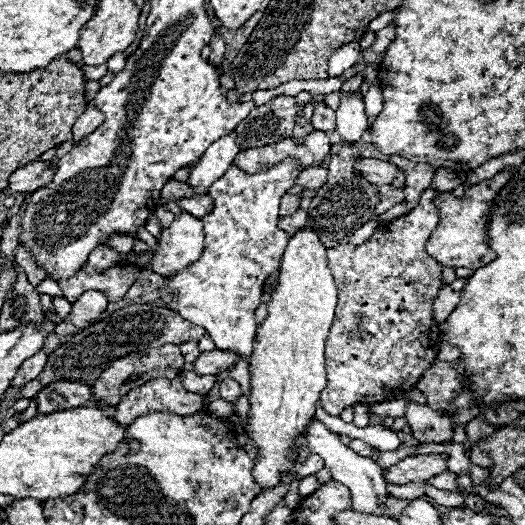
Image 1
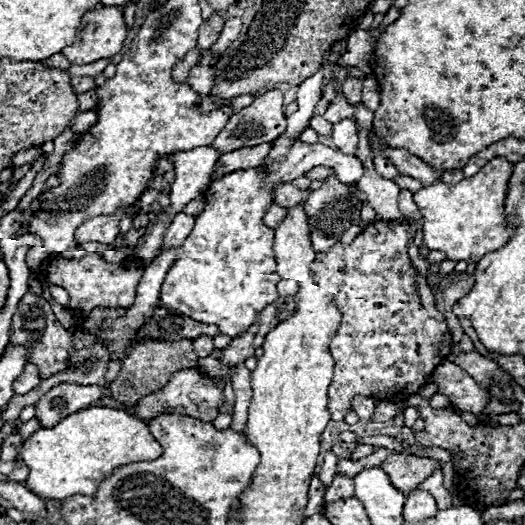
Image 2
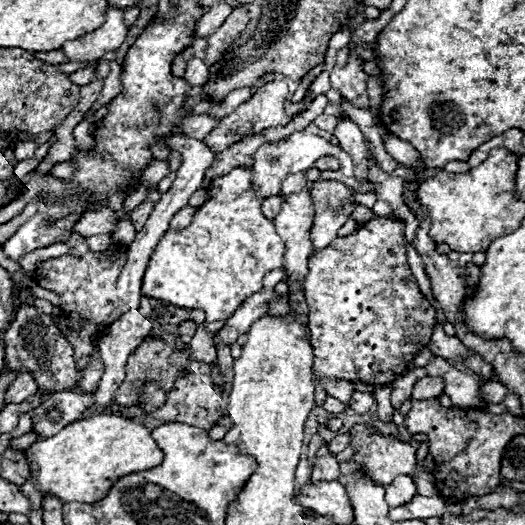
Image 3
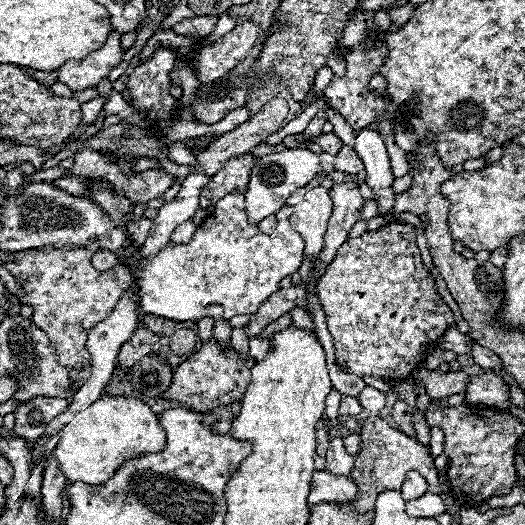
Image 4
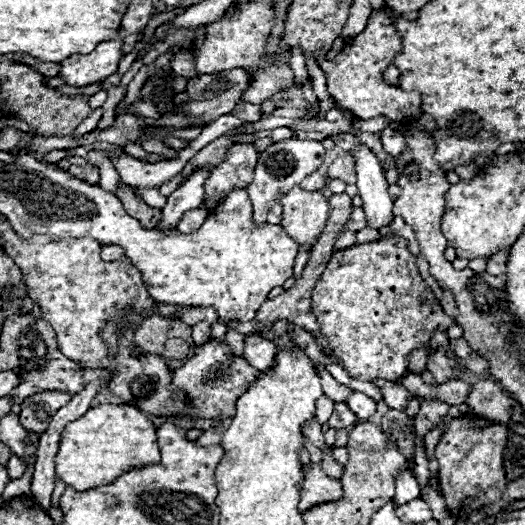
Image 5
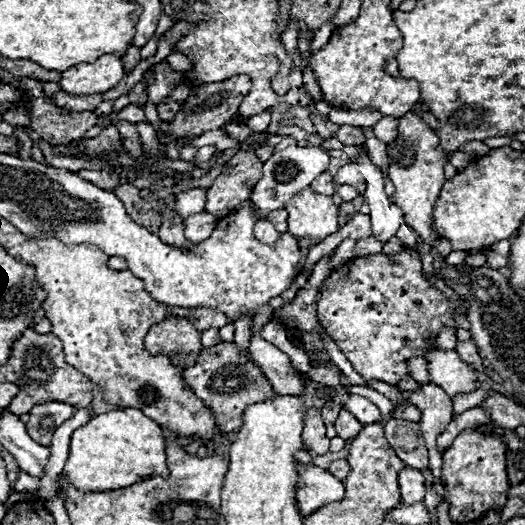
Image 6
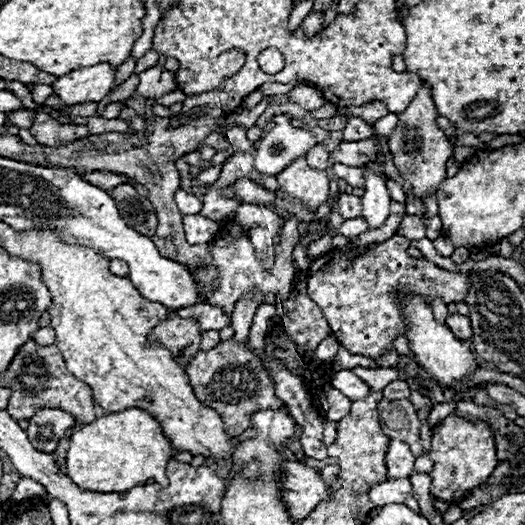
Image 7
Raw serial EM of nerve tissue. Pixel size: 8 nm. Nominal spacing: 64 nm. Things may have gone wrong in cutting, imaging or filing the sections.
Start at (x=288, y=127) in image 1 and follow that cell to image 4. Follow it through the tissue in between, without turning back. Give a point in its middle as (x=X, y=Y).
(x=268, y=121)

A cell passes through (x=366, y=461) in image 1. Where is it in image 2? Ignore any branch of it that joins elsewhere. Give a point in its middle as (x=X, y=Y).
(x=384, y=505)

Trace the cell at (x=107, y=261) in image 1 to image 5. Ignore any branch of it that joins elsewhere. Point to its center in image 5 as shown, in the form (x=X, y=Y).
(x=109, y=253)

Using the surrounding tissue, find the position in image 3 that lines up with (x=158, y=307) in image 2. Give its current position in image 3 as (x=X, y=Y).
(x=141, y=296)

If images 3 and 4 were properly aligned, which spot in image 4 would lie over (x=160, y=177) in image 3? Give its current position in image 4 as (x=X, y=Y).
(x=160, y=195)

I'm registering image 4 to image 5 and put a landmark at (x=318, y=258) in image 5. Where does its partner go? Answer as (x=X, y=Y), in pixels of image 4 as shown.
(x=326, y=249)

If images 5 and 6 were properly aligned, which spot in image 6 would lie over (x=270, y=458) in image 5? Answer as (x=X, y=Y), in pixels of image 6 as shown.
(x=276, y=466)

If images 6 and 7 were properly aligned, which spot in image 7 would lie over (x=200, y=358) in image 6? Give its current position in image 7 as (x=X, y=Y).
(x=198, y=362)

